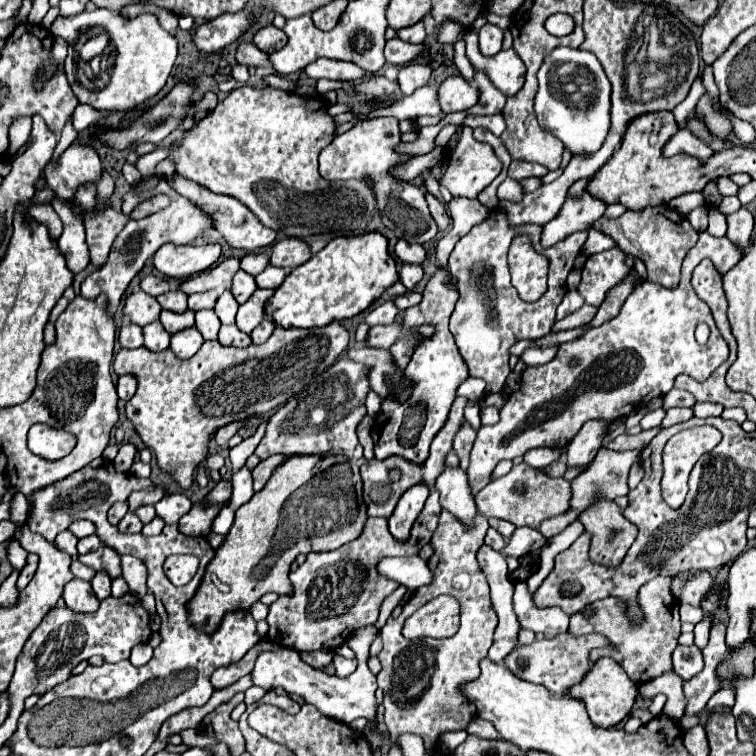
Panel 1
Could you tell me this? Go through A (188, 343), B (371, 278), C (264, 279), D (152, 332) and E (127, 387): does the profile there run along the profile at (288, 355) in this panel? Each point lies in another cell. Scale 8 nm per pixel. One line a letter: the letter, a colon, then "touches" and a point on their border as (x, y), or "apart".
A: touches (190, 356)
B: touches (309, 327)
C: apart
D: touches (154, 350)
E: touches (136, 381)

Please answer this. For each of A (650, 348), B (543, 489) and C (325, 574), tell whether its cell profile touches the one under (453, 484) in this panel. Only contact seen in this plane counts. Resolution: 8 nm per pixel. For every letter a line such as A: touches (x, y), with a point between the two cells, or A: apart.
A: touches (469, 483)
B: touches (475, 504)
C: touches (438, 498)

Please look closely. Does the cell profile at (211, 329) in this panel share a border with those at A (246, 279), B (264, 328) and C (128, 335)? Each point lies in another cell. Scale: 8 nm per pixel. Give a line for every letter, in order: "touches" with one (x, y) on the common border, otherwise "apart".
A: apart
B: apart
C: apart

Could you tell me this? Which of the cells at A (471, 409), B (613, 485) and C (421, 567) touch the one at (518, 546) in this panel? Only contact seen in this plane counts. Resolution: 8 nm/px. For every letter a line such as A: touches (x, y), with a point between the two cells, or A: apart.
A: apart
B: touches (542, 534)
C: apart

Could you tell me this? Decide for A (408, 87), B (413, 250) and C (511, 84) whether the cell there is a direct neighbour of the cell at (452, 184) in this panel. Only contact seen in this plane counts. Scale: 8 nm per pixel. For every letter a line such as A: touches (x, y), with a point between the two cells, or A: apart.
A: apart
B: apart
C: apart

